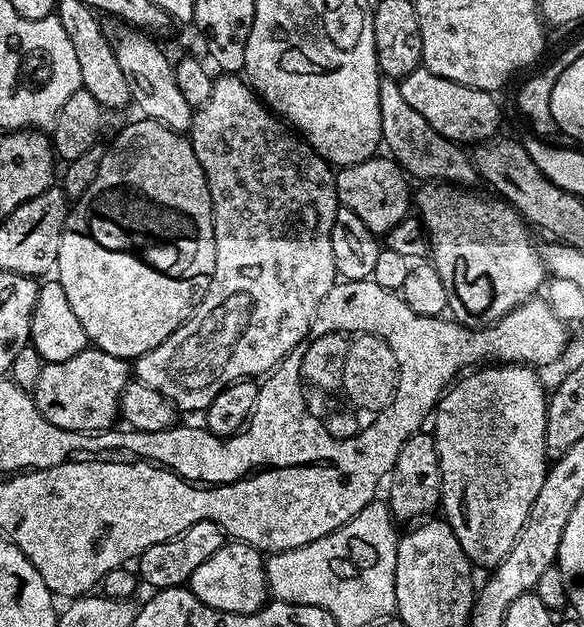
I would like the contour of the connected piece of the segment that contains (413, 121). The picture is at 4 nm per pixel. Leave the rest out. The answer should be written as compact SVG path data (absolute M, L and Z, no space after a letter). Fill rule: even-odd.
M382 76L379 83L379 114L382 120L381 140L388 156L392 157L410 178L422 177L425 183L452 183L462 187L472 186L478 180L478 172L470 154L464 153L456 141L448 141L419 111L414 111L403 99L400 84L394 78ZM413 176L413 177L412 177Z

